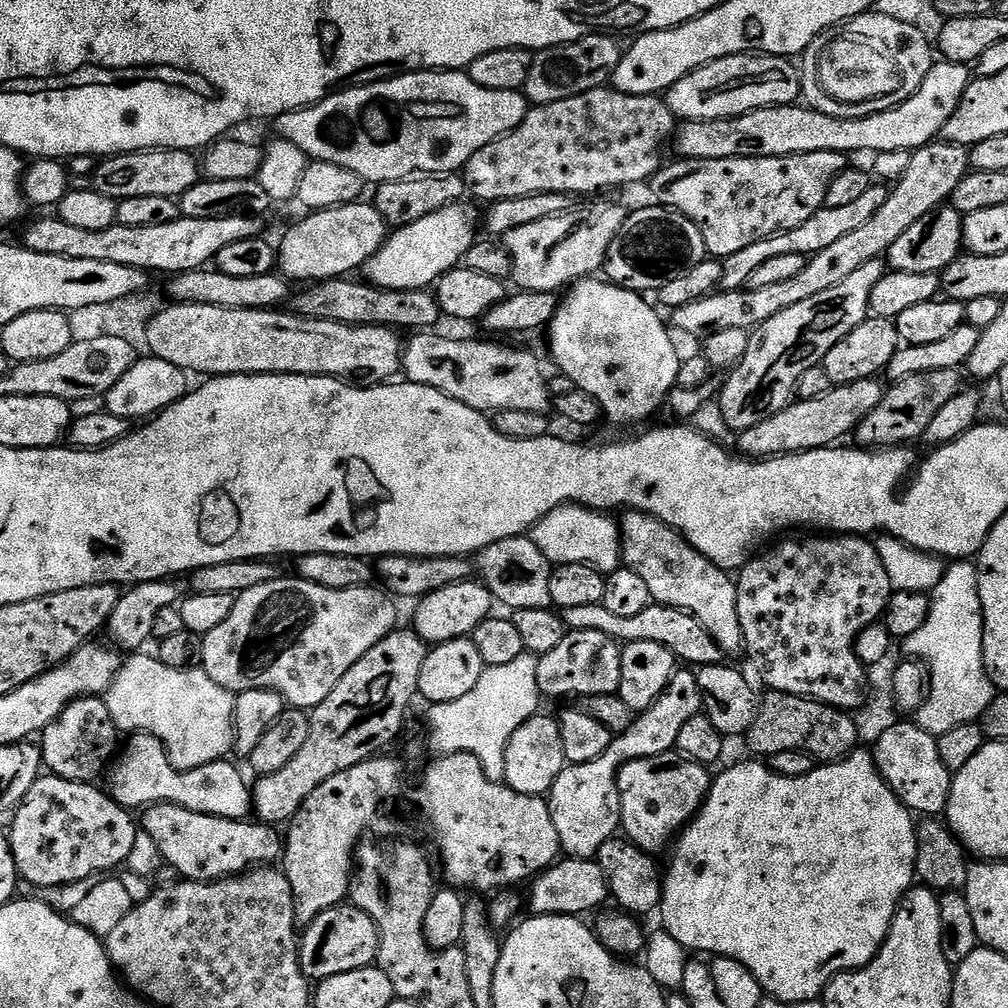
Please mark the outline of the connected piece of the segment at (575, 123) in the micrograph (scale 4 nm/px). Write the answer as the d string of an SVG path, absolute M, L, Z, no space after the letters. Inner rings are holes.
M605 86L586 90L586 94L578 94L574 98L562 98L562 102L550 102L549 104L537 104L529 107L527 114L522 118L522 122L514 130L502 134L494 142L482 146L478 154L474 154L464 163L462 175L464 177L464 187L469 193L472 192L483 202L493 200L505 200L506 198L522 198L530 194L562 194L569 198L575 196L588 196L591 192L596 192L599 188L628 188L631 184L640 184L651 181L652 177L660 171L662 161L665 159L664 147L673 143L678 131L678 121L676 115L670 110L667 99L655 96L639 96L638 94L626 94L620 92L614 86Z

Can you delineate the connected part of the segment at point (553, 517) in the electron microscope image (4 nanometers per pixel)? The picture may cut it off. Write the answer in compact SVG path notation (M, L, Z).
M563 504L548 512L531 530L530 537L552 566L558 564L589 564L605 574L616 571L622 564L620 550L620 525L611 515L590 508L581 508L579 504Z

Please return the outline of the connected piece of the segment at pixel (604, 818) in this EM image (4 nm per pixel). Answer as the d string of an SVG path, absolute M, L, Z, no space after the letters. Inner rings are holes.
M678 670L654 706L639 713L624 732L613 735L602 758L594 758L594 762L585 764L568 764L561 770L552 783L550 807L554 826L560 831L560 847L569 857L578 860L593 859L597 850L617 835L622 821L616 774L623 764L671 753L678 742L678 730L682 730L690 718L701 715L703 706L702 690L698 686L696 672Z

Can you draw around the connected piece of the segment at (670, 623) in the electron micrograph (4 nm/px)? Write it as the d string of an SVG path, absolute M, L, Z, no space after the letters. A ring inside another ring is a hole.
M651 603L642 614L634 614L634 618L618 618L610 614L603 604L594 606L574 606L570 609L570 624L577 632L582 630L598 630L607 636L613 636L616 641L624 644L634 642L658 642L658 646L666 646L677 658L677 661L688 666L703 666L706 664L719 664L725 659L723 650L706 634L706 630L690 614L677 608L667 608L665 604Z

